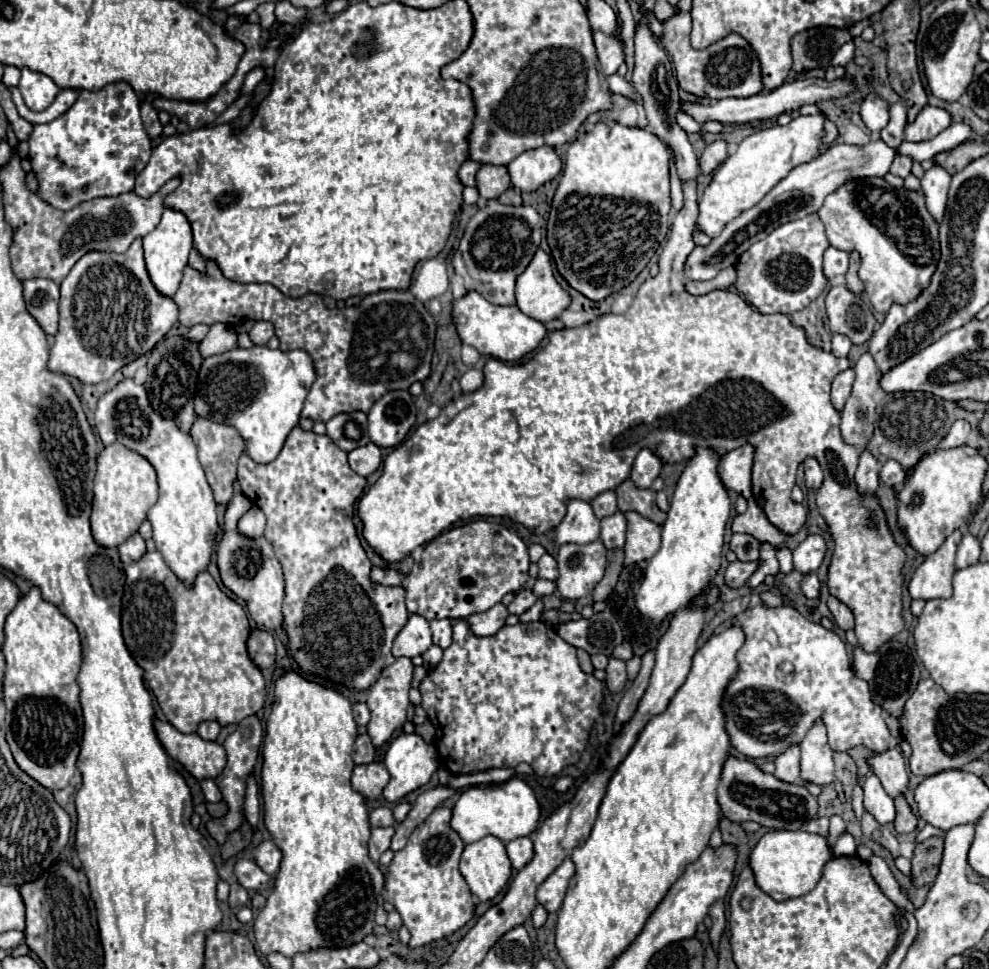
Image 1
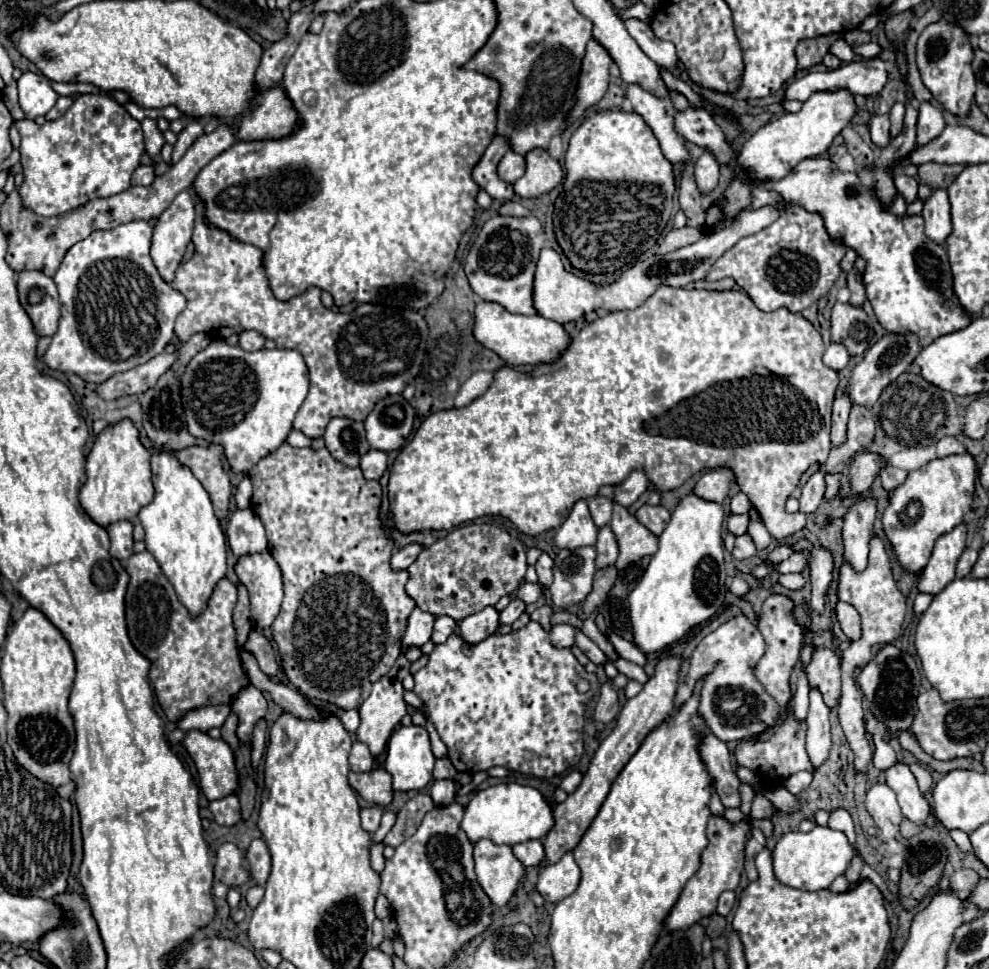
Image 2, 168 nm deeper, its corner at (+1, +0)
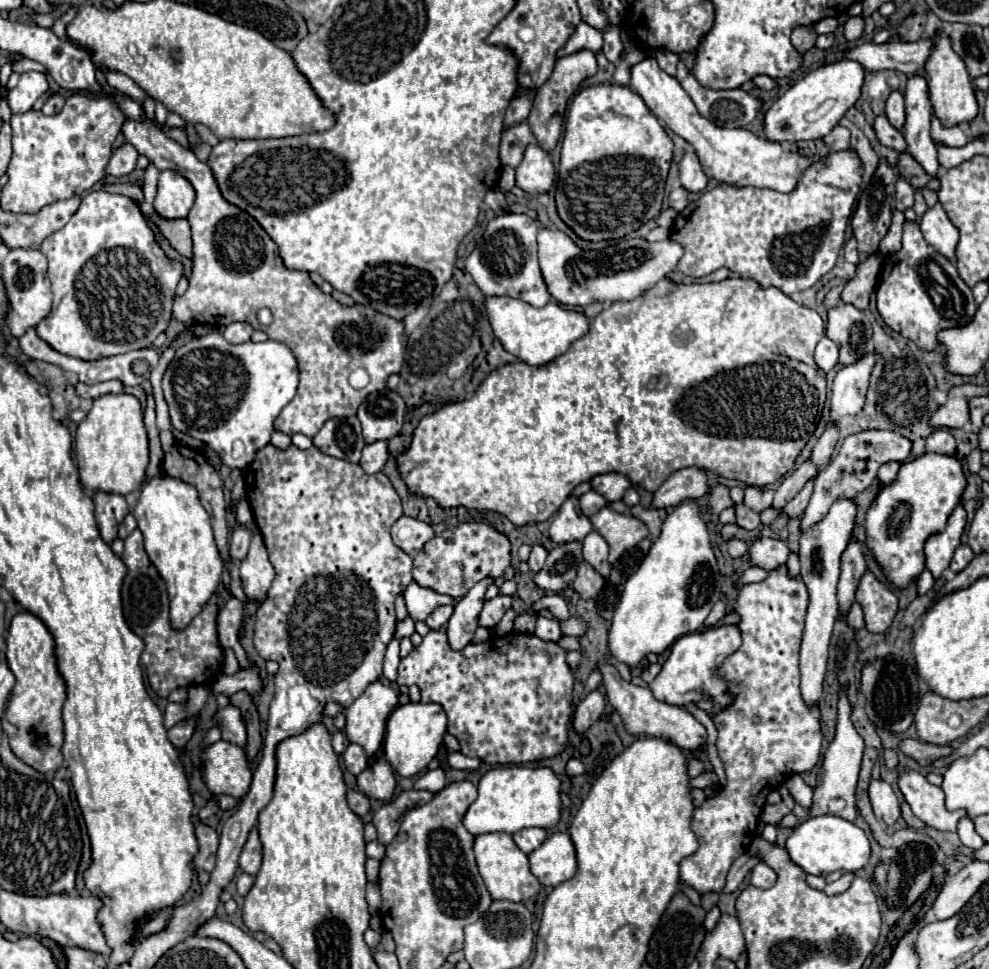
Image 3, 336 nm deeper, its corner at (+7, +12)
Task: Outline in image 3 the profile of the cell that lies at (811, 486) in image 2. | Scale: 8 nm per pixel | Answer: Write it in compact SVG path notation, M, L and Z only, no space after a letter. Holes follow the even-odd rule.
M809 480L809 482L803 486L803 490L801 490L791 502L787 502L787 506L783 508L783 514L787 514L789 518L799 518L799 516L805 512L807 504L809 504L811 490L813 490L813 480Z

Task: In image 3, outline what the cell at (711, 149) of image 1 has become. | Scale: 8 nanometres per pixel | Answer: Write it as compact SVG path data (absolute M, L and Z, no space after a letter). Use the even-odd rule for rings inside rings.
M687 152L683 156L683 160L679 162L679 178L681 178L681 186L687 192L703 192L705 190L709 178L703 174L703 168L701 168L695 152Z

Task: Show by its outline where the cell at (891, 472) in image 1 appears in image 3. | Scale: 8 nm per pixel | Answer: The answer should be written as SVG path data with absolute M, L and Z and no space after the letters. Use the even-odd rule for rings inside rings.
M887 462L887 464L883 464L881 468L879 468L879 474L877 474L877 478L883 482L883 484L891 484L893 480L895 480L895 476L897 476L897 472L899 472L899 462Z

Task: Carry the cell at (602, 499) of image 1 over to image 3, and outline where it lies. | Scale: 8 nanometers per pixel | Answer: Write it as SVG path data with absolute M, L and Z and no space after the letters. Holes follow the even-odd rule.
M589 490L579 498L579 508L585 516L593 516L595 512L599 512L605 506L607 506L607 500L601 494L597 494L595 490Z

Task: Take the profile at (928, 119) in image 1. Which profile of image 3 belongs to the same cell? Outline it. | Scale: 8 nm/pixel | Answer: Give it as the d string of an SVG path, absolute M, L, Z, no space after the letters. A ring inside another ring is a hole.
M911 76L907 80L905 88L905 140L909 146L909 154L923 166L923 170L929 176L937 176L939 162L937 162L937 150L935 142L929 134L929 112L931 112L931 100L929 100L929 88L927 80L923 76Z

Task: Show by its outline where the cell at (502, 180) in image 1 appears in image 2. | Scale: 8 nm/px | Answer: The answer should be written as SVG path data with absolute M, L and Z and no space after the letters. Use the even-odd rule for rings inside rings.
M507 150L497 166L497 176L503 182L513 184L517 178L521 178L523 172L525 172L525 158L521 154L513 154L513 150Z

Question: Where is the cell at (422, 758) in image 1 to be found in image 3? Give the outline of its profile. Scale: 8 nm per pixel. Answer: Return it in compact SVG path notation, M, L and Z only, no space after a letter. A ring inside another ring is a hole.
M409 702L403 706L397 706L393 714L387 720L387 734L385 734L385 758L393 766L395 772L401 776L415 776L427 768L427 764L435 758L443 734L447 732L447 714L441 704L429 702Z

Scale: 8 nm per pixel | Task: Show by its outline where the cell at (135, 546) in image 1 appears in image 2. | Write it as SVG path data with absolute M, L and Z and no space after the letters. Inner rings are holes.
M115 522L107 528L111 538L111 554L119 560L127 560L133 554L133 524Z

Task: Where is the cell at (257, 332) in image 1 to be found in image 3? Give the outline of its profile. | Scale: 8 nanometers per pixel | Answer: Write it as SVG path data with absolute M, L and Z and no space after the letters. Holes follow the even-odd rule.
M233 322L229 326L225 326L223 330L223 338L231 344L241 344L241 342L247 342L253 334L253 328L245 322Z

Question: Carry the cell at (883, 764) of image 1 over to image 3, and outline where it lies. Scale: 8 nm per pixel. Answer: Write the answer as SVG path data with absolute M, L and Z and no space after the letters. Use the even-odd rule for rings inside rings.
M905 772L899 776L899 788L909 802L913 814L921 818L927 826L937 830L957 832L957 824L967 816L965 810L949 812L945 808L945 792L939 786L927 782L919 772Z

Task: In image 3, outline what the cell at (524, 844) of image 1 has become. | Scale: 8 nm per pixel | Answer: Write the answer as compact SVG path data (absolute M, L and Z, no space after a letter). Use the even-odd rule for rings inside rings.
M525 828L525 830L519 830L517 834L513 834L513 840L515 844L525 852L525 854L531 854L533 850L537 850L543 840L547 838L547 832L543 828Z

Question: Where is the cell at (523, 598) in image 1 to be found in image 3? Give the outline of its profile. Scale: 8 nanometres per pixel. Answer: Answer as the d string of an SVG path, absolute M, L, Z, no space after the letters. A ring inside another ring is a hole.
M497 596L491 600L485 600L483 610L479 612L479 626L483 628L495 628L495 624L503 618L503 614L511 608L513 598L511 596Z

